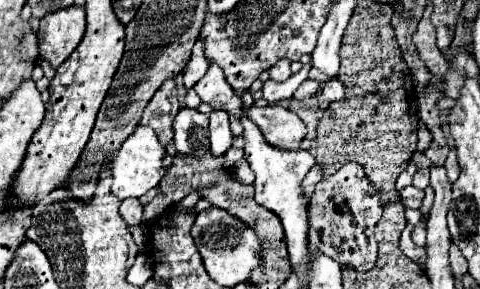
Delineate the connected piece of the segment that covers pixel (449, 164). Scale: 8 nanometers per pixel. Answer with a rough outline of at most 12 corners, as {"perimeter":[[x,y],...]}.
{"perimeter":[[452,148],[446,158],[448,180],[454,183],[460,174],[458,156]]}

